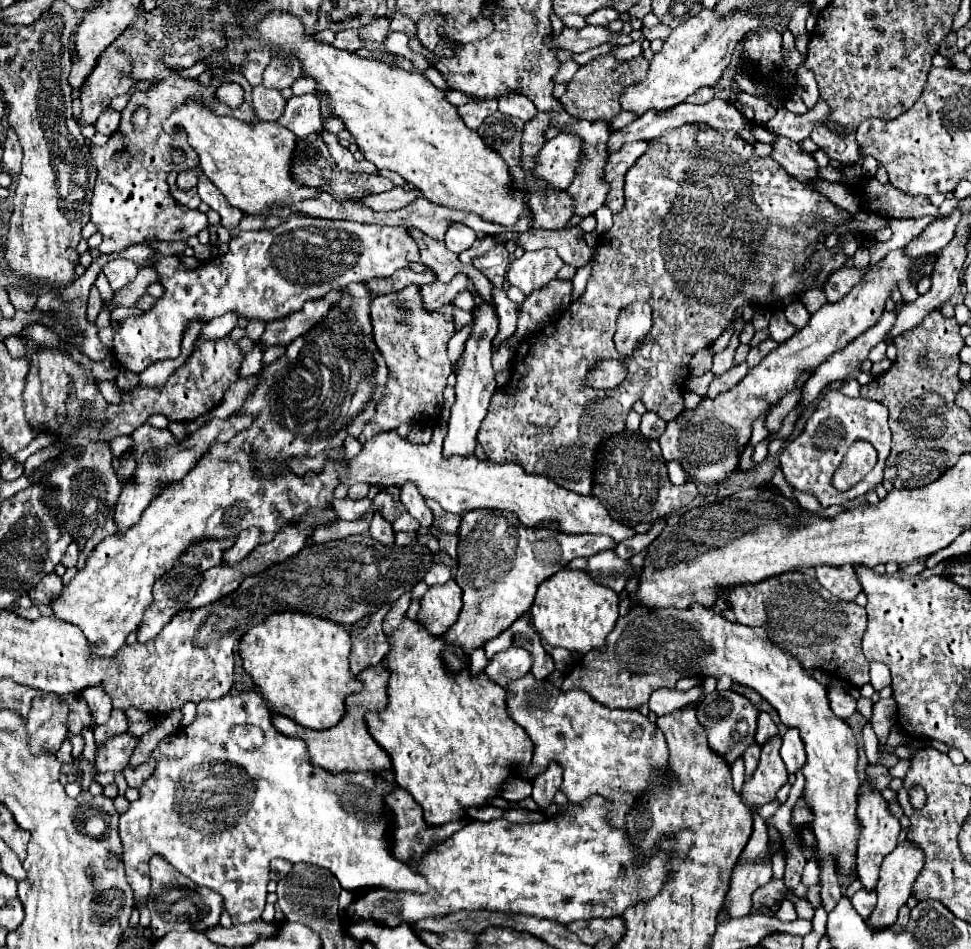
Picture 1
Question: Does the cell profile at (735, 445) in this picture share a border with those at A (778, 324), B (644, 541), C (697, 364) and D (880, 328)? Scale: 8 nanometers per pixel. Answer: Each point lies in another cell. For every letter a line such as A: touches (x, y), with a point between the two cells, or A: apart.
A: touches (789, 337)
B: apart
C: apart
D: touches (851, 341)

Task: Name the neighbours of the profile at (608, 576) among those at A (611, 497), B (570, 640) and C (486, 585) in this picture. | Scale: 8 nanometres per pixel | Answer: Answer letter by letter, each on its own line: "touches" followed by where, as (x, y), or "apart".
A: apart
B: touches (599, 583)
C: touches (600, 551)

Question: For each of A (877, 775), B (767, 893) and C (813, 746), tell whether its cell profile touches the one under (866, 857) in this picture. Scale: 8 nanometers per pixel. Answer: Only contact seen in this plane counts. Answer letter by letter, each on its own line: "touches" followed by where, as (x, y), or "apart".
A: touches (871, 786)
B: apart
C: touches (859, 824)

